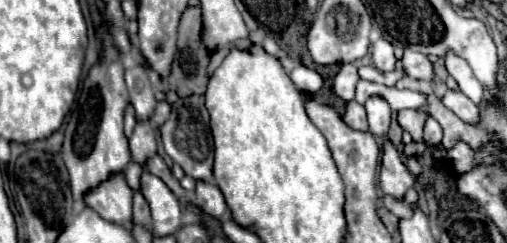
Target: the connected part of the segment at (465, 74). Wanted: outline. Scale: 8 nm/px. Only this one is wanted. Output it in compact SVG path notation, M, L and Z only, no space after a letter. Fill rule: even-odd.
M446 50L446 54L444 54L442 58L444 58L444 64L446 64L448 74L458 82L460 90L462 90L470 100L474 100L476 104L480 104L482 98L484 98L484 88L482 88L482 84L474 78L468 62L466 62L464 58L458 58L452 50Z

